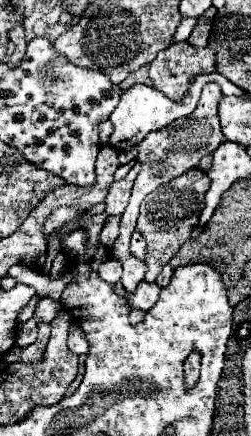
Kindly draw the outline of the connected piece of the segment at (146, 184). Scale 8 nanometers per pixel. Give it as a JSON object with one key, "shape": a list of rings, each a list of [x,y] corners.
{"shape":[[[206,83],[204,89],[202,89],[202,95],[200,95],[200,101],[198,101],[198,107],[194,109],[192,115],[188,117],[182,117],[182,119],[176,119],[172,121],[168,127],[164,129],[158,129],[158,131],[152,131],[146,135],[146,139],[138,145],[140,153],[138,153],[138,161],[142,165],[142,171],[134,183],[134,189],[132,189],[132,197],[130,197],[130,203],[122,215],[122,223],[120,223],[120,235],[112,247],[112,255],[114,259],[122,261],[124,265],[124,273],[122,273],[122,285],[128,293],[134,293],[134,289],[138,287],[138,283],[144,279],[144,273],[146,273],[146,263],[136,259],[132,253],[130,253],[130,237],[134,233],[134,227],[136,227],[136,219],[138,219],[138,207],[140,203],[144,201],[144,197],[148,193],[152,193],[156,187],[160,185],[166,185],[168,181],[172,181],[174,177],[186,173],[188,169],[194,169],[202,157],[206,155],[212,155],[214,149],[222,143],[224,135],[222,135],[222,129],[220,129],[220,121],[218,121],[218,101],[222,99],[222,91],[220,91],[220,85],[218,83]]]}

